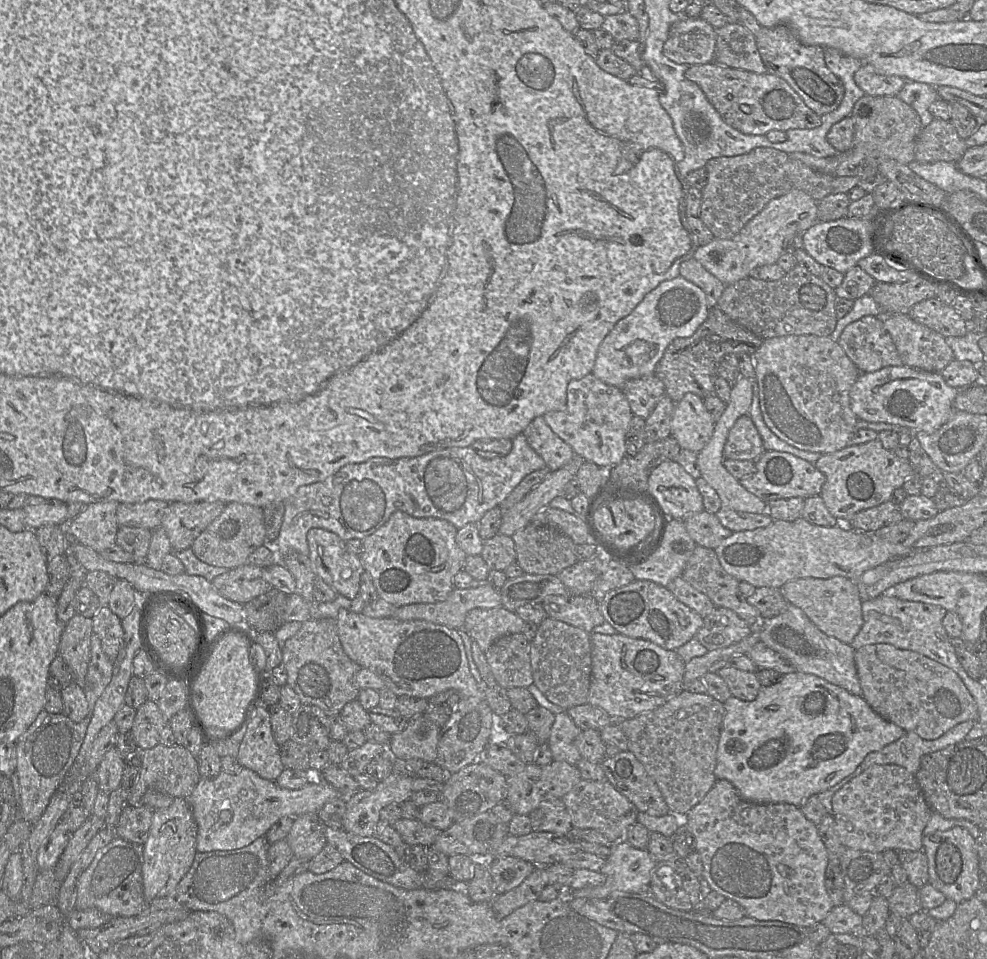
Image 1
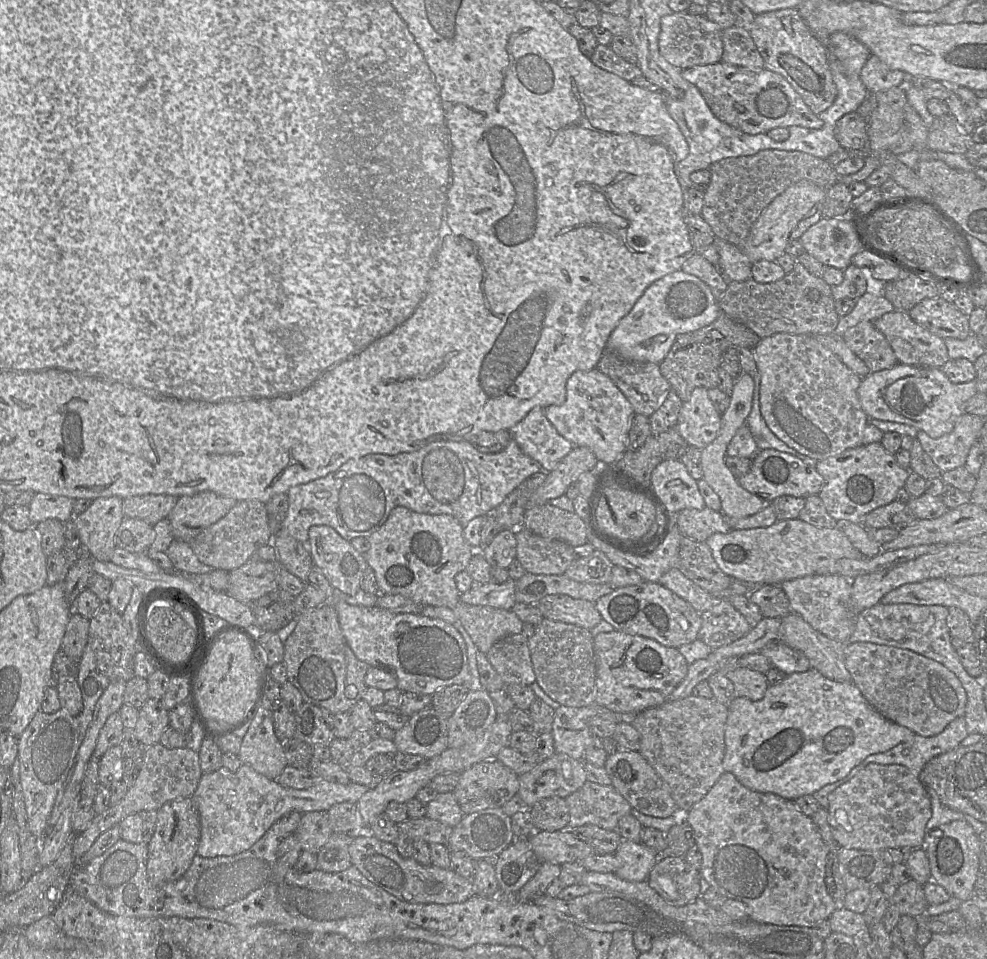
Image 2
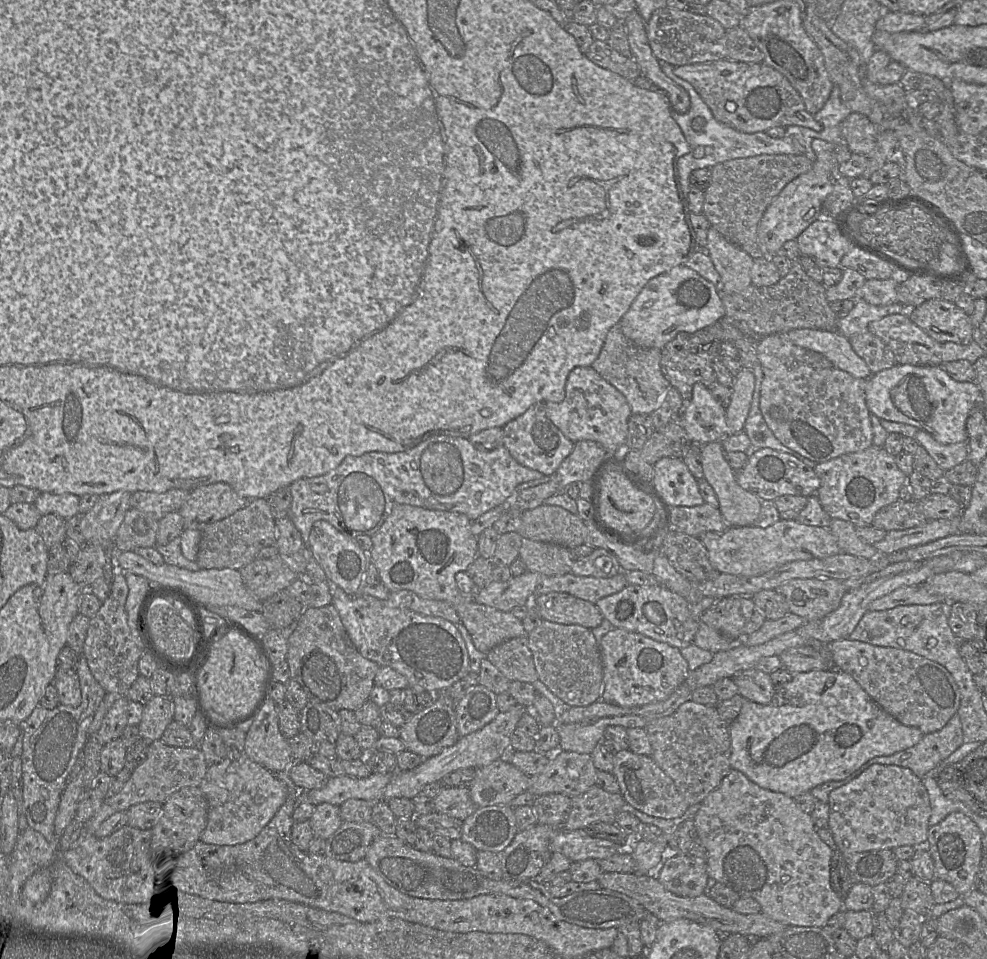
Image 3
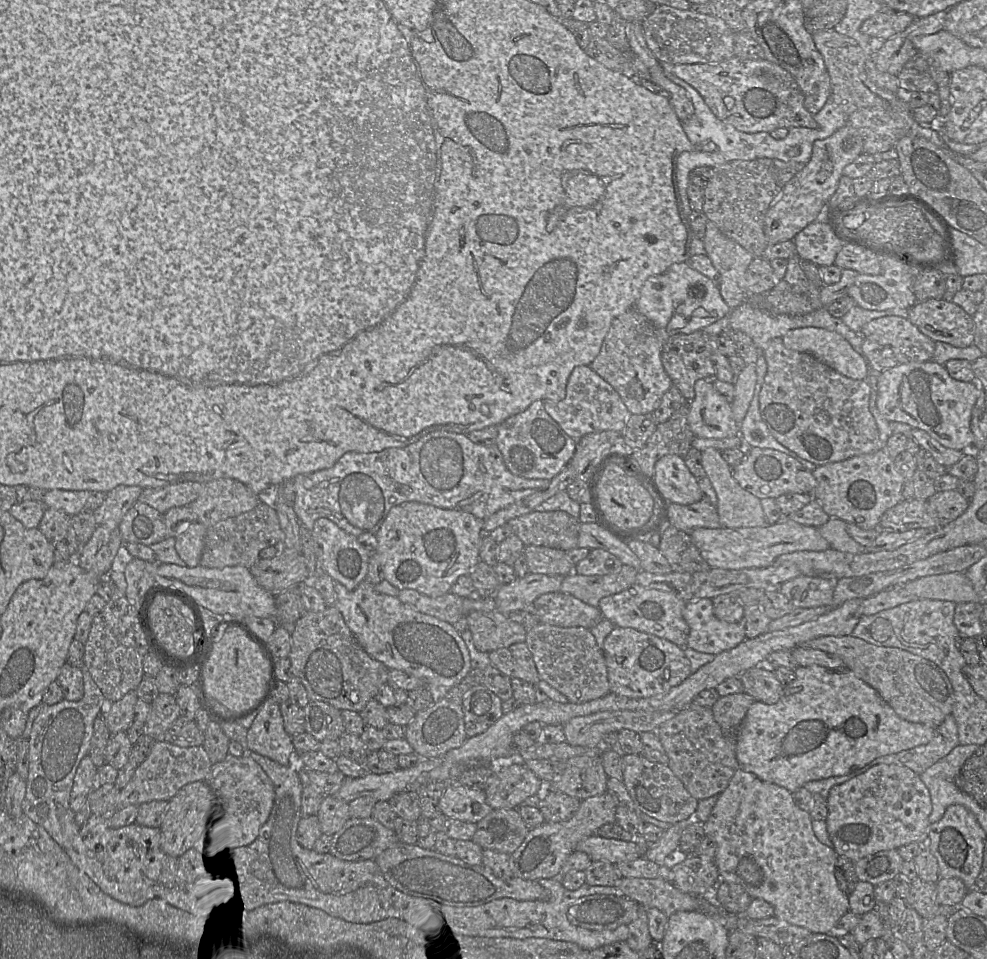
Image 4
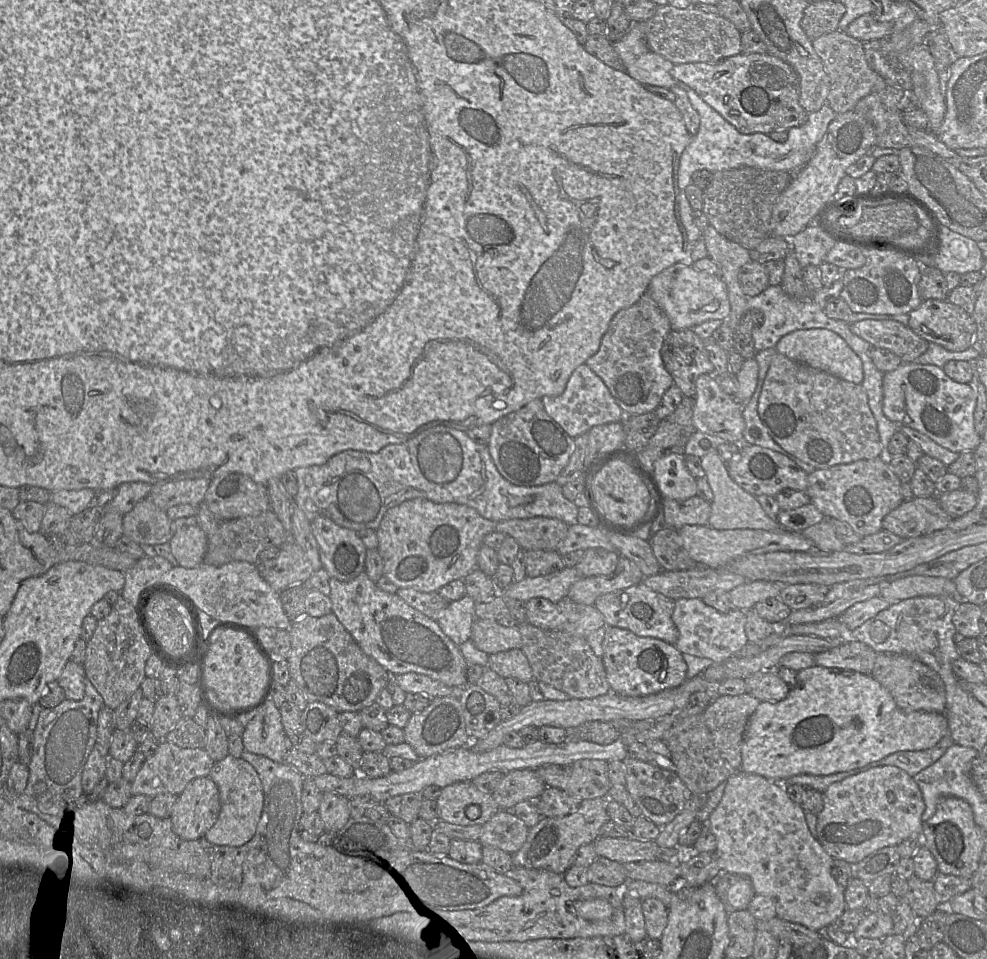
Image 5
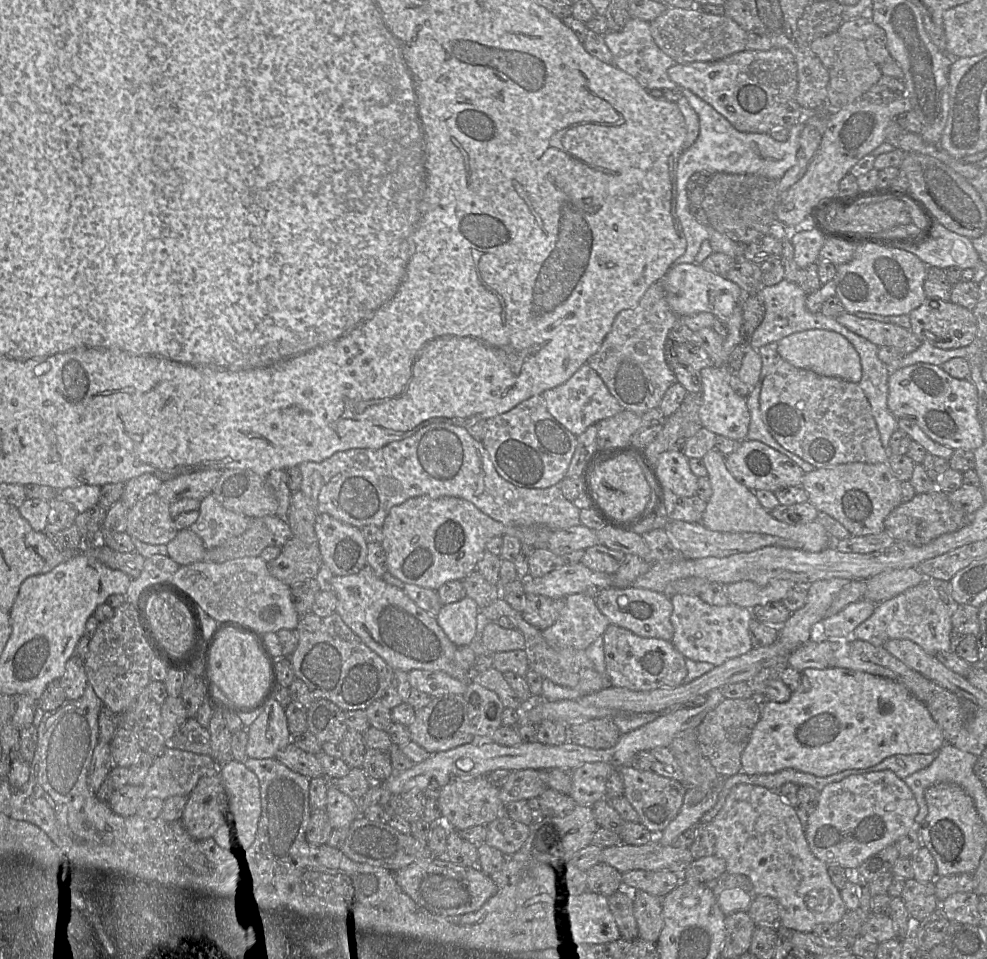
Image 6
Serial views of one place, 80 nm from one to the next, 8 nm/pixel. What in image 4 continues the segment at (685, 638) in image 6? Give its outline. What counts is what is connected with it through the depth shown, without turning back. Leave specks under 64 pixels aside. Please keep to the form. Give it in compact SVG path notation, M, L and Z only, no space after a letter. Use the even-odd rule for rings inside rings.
M710 598L686 602L683 618L689 626L686 647L695 651L715 656L746 640L744 621L729 623L718 619Z

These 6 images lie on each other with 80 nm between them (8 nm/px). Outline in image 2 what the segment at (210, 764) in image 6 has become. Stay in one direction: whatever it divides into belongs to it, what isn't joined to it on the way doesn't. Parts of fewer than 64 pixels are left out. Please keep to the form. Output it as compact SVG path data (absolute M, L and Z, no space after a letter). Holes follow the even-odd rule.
M158 742L145 748L141 769L135 782L129 786L127 794L104 812L95 814L88 827L76 834L72 847L74 858L77 861L103 832L118 825L128 815L141 811L157 811L170 801L192 797L202 775L199 753L188 747L167 748Z

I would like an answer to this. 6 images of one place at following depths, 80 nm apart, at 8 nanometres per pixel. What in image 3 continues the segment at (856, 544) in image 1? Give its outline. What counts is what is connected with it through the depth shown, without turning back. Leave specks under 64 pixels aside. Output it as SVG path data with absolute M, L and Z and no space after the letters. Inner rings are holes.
M780 519L766 528L729 527L724 532L706 532L699 539L716 571L746 577L765 574L792 561L826 558L841 552L828 528L805 525L796 520Z

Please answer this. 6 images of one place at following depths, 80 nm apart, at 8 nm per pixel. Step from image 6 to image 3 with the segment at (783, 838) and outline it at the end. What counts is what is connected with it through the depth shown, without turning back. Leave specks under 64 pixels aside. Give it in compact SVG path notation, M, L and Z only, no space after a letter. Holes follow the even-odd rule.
M731 769L723 778L721 784L710 792L700 803L700 808L694 816L698 839L704 844L708 851L707 872L710 879L720 882L733 890L739 898L753 898L760 907L761 913L786 926L823 927L827 920L837 912L844 909L843 899L832 889L830 883L830 861L832 858L831 848L821 840L817 834L816 827L810 814L802 811L791 797L764 789L752 782L742 772Z

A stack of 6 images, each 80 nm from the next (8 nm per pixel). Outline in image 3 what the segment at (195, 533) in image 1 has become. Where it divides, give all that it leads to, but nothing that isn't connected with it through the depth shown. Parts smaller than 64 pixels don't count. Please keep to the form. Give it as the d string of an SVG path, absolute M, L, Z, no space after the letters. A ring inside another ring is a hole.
M215 483L197 487L178 510L185 529L202 531L205 527L229 517L248 504L228 484Z

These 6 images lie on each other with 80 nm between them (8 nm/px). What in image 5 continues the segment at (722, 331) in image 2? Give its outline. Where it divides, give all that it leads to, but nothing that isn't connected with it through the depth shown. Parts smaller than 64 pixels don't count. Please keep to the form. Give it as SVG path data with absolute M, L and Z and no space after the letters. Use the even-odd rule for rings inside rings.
M692 329L671 330L661 348L666 370L685 397L695 397L696 380L701 374L716 376L704 340Z

